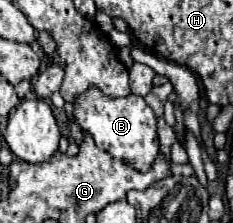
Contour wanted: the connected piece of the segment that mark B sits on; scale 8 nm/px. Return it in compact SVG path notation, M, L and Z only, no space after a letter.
M89 89L75 101L77 123L83 131L91 133L95 145L109 153L113 159L123 161L131 169L147 173L153 167L153 161L159 155L159 135L157 135L157 117L153 109L143 101L143 97L127 95L119 99L105 97L99 89Z

